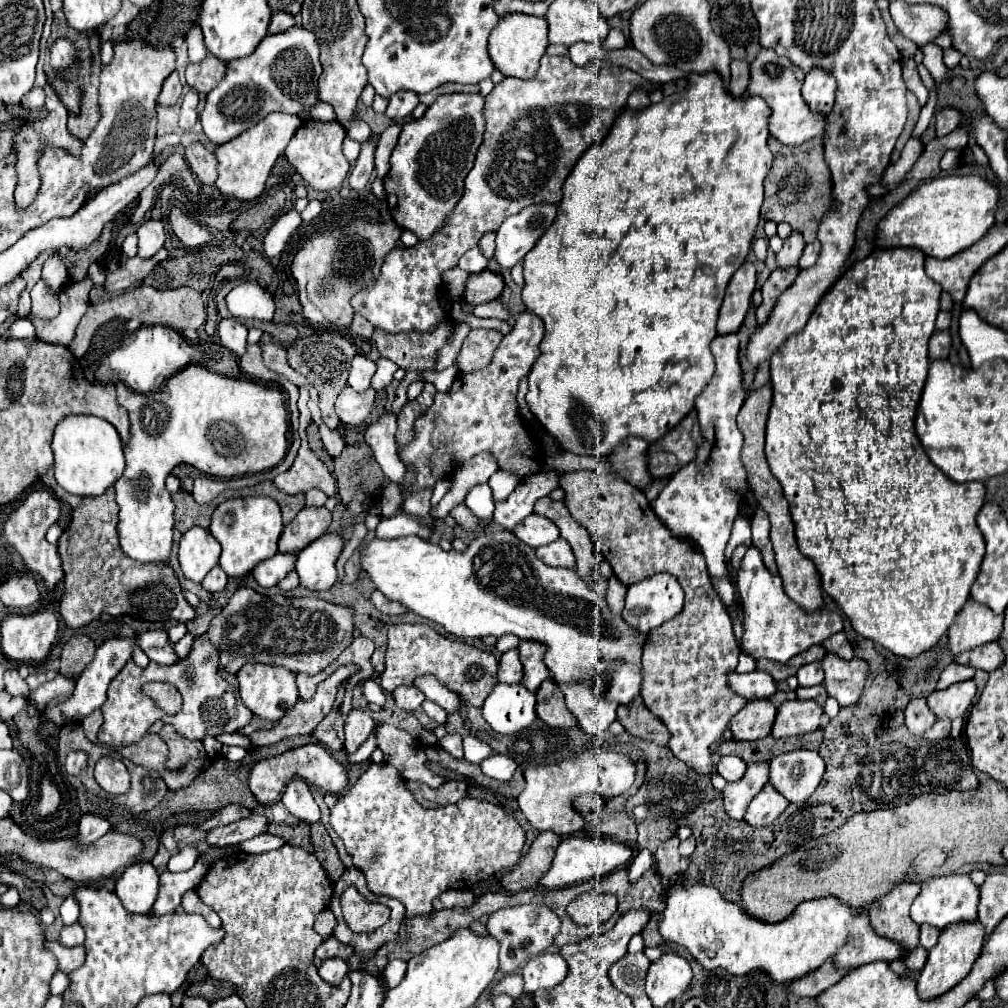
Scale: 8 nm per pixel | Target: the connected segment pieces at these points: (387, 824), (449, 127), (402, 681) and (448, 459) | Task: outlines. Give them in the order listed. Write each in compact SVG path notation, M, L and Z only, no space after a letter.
M370 763L356 785L350 787L346 795L330 809L330 817L334 817L334 809L350 809L344 833L338 833L338 837L344 841L354 865L366 873L368 889L374 895L400 899L408 917L432 913L432 899L446 889L470 889L474 883L494 875L496 871L514 867L522 857L524 831L514 817L504 813L502 807L482 799L464 797L454 805L426 809L406 789L402 775L388 763Z
M442 95L436 99L434 105L428 107L422 119L404 123L398 145L390 159L390 171L384 177L386 199L392 211L394 221L412 233L416 233L422 241L430 239L436 229L442 229L446 217L452 213L454 205L460 201L464 193L464 179L474 165L476 151L482 143L484 135L484 97L482 95Z
M392 625L388 629L388 649L386 649L386 669L382 673L382 689L394 691L400 685L410 685L414 677L432 673L450 691L460 693L474 707L482 707L488 693L498 683L496 679L498 661L490 651L480 651L462 641L454 641L434 633L430 625Z
M528 311L520 313L512 333L502 339L492 363L486 369L458 375L448 393L436 393L432 407L416 419L414 441L400 451L400 459L404 463L416 465L416 483L412 493L418 493L422 487L434 487L438 479L448 477L454 467L470 461L482 451L492 451L502 469L514 471L520 477L538 473L542 457L516 411L516 391L520 379L530 371L540 355L538 347L542 337L542 321Z

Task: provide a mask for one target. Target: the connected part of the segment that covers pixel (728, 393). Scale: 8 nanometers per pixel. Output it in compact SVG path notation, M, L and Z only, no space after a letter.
M734 333L718 335L712 341L710 349L714 355L716 371L694 403L700 421L702 445L698 447L696 457L670 477L658 499L652 503L652 509L674 535L694 539L694 543L702 549L706 557L710 573L714 577L724 577L728 575L724 563L724 549L730 539L734 519L738 517L742 499L750 489L746 467L740 459L744 437L736 427L736 415L748 397L748 387L742 383L738 337Z

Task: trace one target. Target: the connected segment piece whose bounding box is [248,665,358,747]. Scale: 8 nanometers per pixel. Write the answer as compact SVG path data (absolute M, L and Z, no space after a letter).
M342 665L340 669L336 669L326 681L318 685L314 697L308 703L298 699L298 703L272 729L258 729L252 735L248 735L252 747L274 745L292 735L308 735L332 711L336 691L342 679L356 671L358 671L356 665Z

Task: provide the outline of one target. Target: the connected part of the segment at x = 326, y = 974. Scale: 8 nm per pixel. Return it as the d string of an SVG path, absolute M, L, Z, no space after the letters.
M338 957L322 961L322 965L320 965L320 969L318 969L320 977L322 977L326 983L334 985L334 987L342 983L342 979L348 975L348 971L350 971L350 969L348 969L348 961L338 959Z

